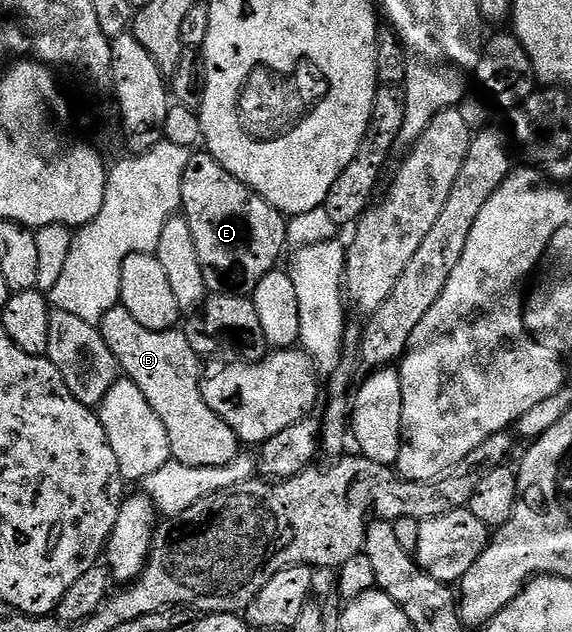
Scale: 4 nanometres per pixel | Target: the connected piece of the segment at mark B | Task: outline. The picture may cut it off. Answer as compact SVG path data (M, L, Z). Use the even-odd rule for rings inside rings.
M122 305L110 308L110 312L102 316L98 329L102 340L106 340L106 348L114 352L123 377L138 384L142 396L150 400L150 408L158 412L158 420L162 420L166 436L170 436L170 452L175 461L194 468L214 468L228 465L240 455L242 443L230 424L226 424L226 420L202 400L202 358L190 348L190 340L185 334L176 328L142 328L142 324L138 324Z

